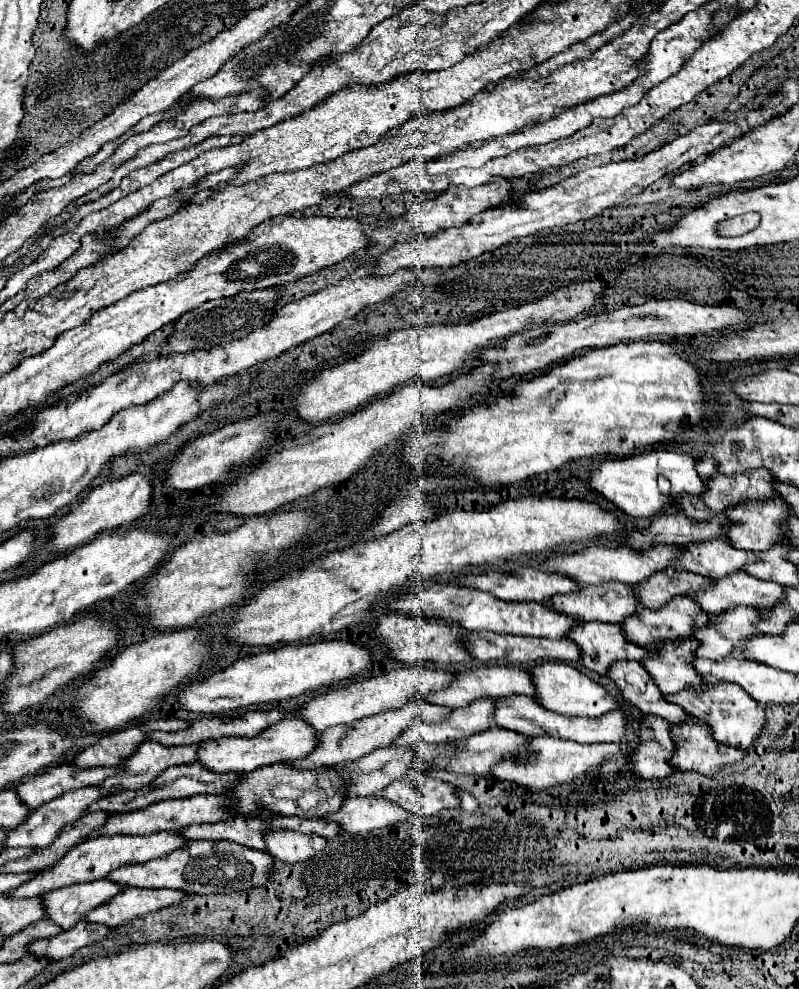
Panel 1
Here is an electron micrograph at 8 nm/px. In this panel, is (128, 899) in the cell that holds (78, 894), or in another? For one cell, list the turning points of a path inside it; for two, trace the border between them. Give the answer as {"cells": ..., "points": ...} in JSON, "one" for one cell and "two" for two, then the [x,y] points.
{"cells":"two","points":[[85,920],[88,913],[100,908],[100,905],[109,903],[116,895],[124,891],[125,886]]}

